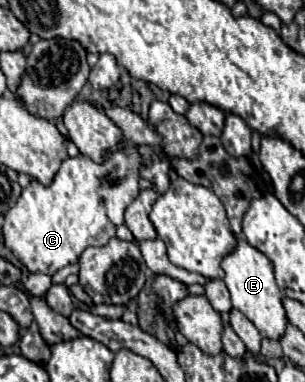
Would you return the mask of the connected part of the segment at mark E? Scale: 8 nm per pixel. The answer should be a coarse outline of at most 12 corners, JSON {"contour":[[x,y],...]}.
{"contour":[[246,240],[222,260],[224,284],[264,338],[288,318],[274,268]]}

